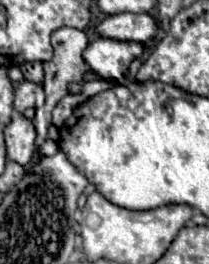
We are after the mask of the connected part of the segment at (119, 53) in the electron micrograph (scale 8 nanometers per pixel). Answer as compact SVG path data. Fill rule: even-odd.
M98 37L92 41L86 51L82 53L84 61L90 69L106 81L124 81L124 73L128 71L130 63L142 57L144 45L138 41L114 41L106 37Z

